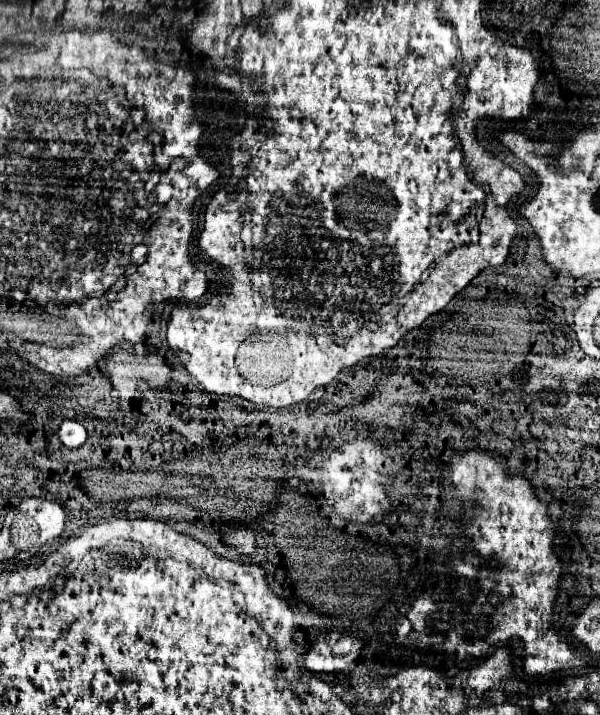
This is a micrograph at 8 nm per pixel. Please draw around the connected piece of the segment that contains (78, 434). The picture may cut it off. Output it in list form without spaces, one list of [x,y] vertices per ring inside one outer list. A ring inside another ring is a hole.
[[[63,420],[59,436],[67,448],[79,448],[85,442],[87,434],[85,434],[85,428],[81,424],[77,424],[75,420]]]

